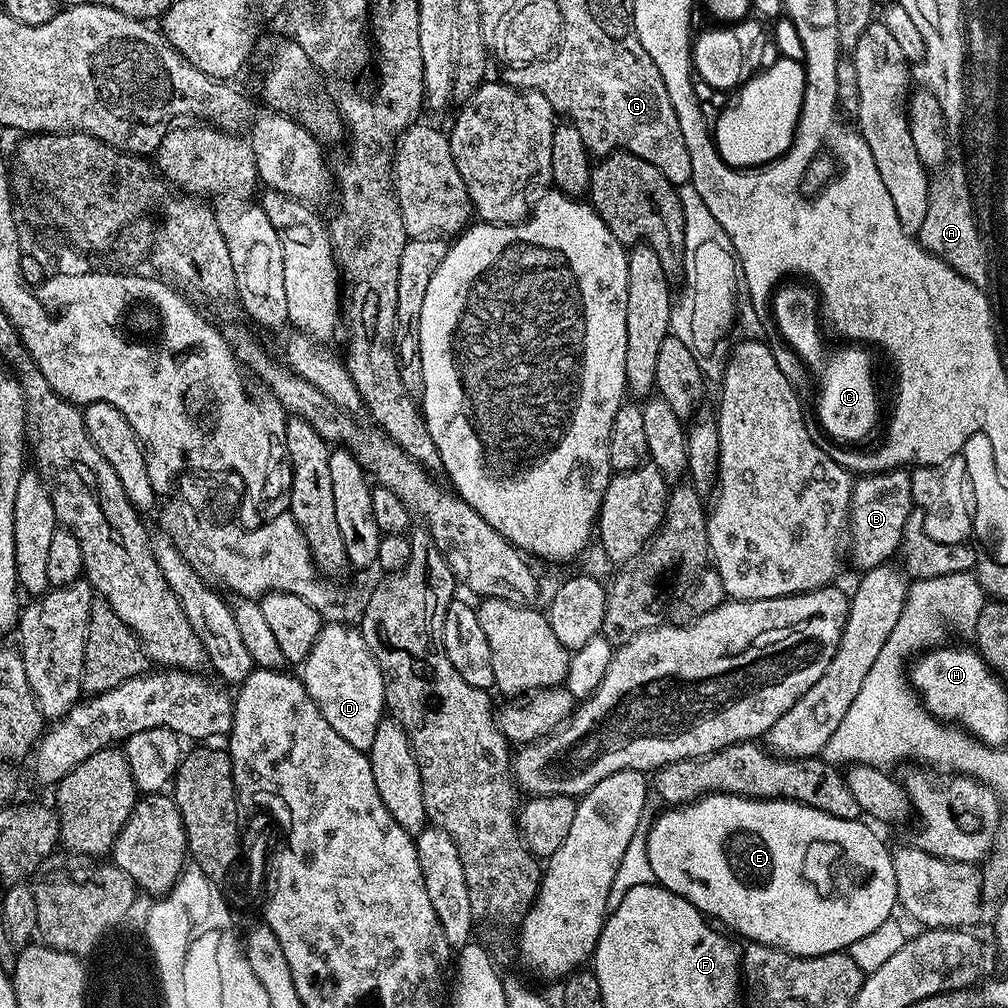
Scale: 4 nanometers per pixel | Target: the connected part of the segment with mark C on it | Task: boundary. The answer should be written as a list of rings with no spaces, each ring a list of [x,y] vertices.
[[[783,283],[773,291],[770,314],[785,342],[814,374],[818,396],[816,414],[819,427],[829,439],[856,444],[876,426],[880,404],[874,386],[874,362],[867,347],[854,344],[830,346],[820,328],[820,303],[817,293],[805,283]]]

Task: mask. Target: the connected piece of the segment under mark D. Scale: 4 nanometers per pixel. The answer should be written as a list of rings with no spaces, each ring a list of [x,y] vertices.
[[[336,622],[325,623],[319,632],[314,645],[311,646],[308,655],[303,661],[300,677],[306,686],[307,693],[314,699],[315,705],[342,738],[358,749],[367,753],[372,742],[374,742],[375,731],[378,730],[380,721],[385,717],[386,705],[384,702],[384,675],[366,646],[365,638],[357,627],[344,626]]]

